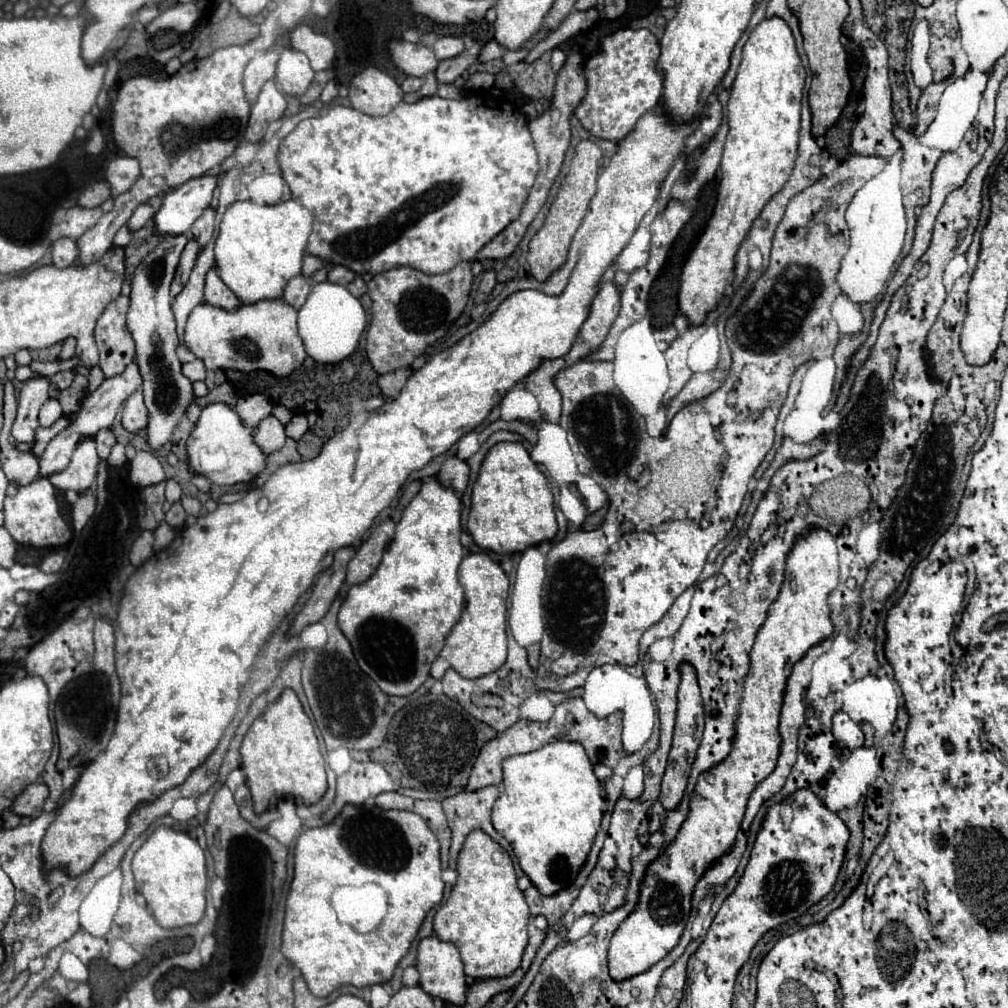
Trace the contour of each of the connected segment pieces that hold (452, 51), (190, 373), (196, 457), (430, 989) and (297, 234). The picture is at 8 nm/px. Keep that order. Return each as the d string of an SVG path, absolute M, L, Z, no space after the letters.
M441 36L441 38L437 38L435 44L433 44L433 52L437 54L439 60L453 58L453 56L457 56L461 50L465 50L465 46L463 46L463 40L457 38L457 36Z
M201 360L187 362L187 364L183 364L183 374L193 382L195 380L205 380L205 364Z
M215 402L207 404L187 438L187 464L189 472L205 476L211 484L235 486L251 482L267 462L267 454L253 442L253 428L245 426L233 406Z
M427 936L419 942L417 946L417 970L421 974L419 984L421 988L431 994L433 998L441 998L443 1002L453 1002L457 1006L465 1004L465 972L463 972L463 962L459 956L459 950L453 942L443 942L437 936Z
M251 200L233 202L219 226L215 240L215 268L221 280L241 302L257 298L281 298L281 286L301 274L303 252L311 234L313 218L297 200L279 204L255 204Z

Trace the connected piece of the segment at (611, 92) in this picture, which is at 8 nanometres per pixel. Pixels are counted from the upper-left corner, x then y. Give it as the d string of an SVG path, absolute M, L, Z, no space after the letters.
M621 28L609 34L600 45L597 54L585 64L587 94L575 108L575 116L585 130L603 140L619 142L635 126L635 122L659 104L663 96L663 74L657 68L659 40L647 28L631 30Z

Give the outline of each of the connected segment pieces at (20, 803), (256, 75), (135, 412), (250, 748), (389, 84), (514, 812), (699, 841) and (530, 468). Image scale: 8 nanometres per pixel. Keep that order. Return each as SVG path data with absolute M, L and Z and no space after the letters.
M35 782L29 784L11 804L11 812L15 812L17 816L25 816L25 818L37 818L37 814L41 814L43 810L43 802L47 798L49 790L43 782Z
M273 50L259 52L255 54L253 60L247 62L243 70L243 90L249 104L257 100L257 94L263 82L267 82L269 78L275 78L275 66L277 66L277 52Z
M141 390L133 392L127 400L125 400L125 408L123 408L123 416L121 416L121 424L125 426L127 432L137 432L145 428L147 422L147 414L145 414L145 404L143 404L143 394Z
M291 688L283 690L279 698L253 720L241 744L241 756L257 814L271 806L271 796L293 796L305 804L313 804L321 800L327 790L325 764L313 724Z
M369 66L353 76L347 100L363 114L385 116L393 110L393 106L397 106L397 102L403 100L403 90L389 74Z
M557 740L545 744L527 754L515 754L501 762L503 766L503 790L493 804L493 826L511 844L521 870L531 878L541 894L555 894L565 886L571 886L577 878L577 870L585 864L589 848L603 816L601 782L593 774L593 766L577 742Z
M809 528L805 534L799 534L785 558L785 580L779 596L769 606L767 618L749 652L751 662L741 690L733 748L723 762L697 778L695 794L689 798L689 814L675 840L649 864L635 910L621 922L609 944L609 974L613 980L619 982L649 970L679 942L691 912L693 886L705 872L705 866L733 846L751 792L775 770L781 744L777 722L785 678L793 662L801 660L811 646L833 634L827 594L837 588L837 582L839 562L831 532L825 528Z
M499 442L487 452L473 484L467 530L483 550L493 550L501 556L523 552L557 534L553 508L551 486L529 458L525 446L521 442Z

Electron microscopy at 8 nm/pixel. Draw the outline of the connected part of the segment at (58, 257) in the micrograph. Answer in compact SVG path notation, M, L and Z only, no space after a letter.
M61 238L53 244L53 264L57 268L73 266L77 260L77 244L71 238Z

